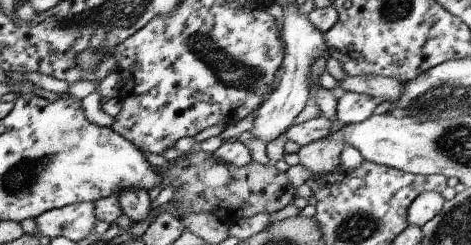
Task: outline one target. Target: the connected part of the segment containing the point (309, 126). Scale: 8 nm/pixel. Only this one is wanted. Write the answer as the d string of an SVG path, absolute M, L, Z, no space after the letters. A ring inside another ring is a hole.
M319 115L317 118L304 121L304 123L290 125L283 135L285 141L290 141L298 145L298 147L303 147L308 143L325 138L330 133L337 135L342 127L343 124L340 121L336 119L330 121L330 119L325 119Z

